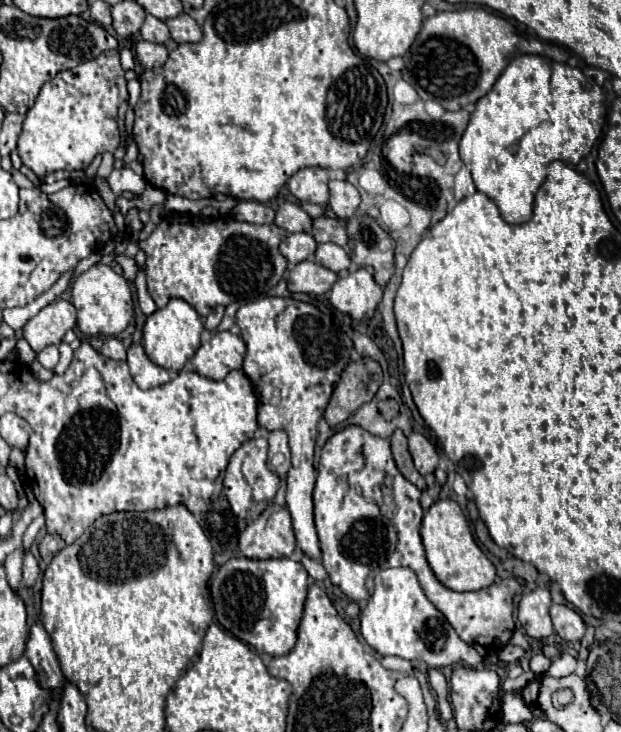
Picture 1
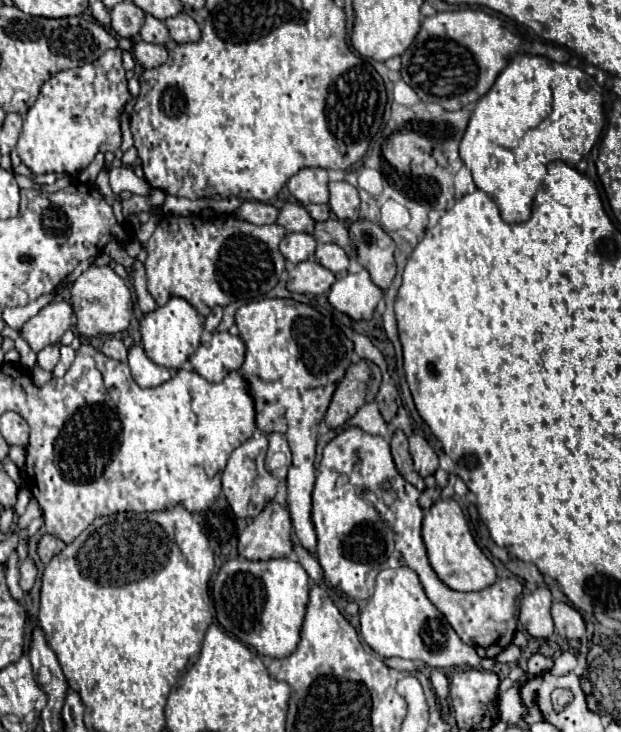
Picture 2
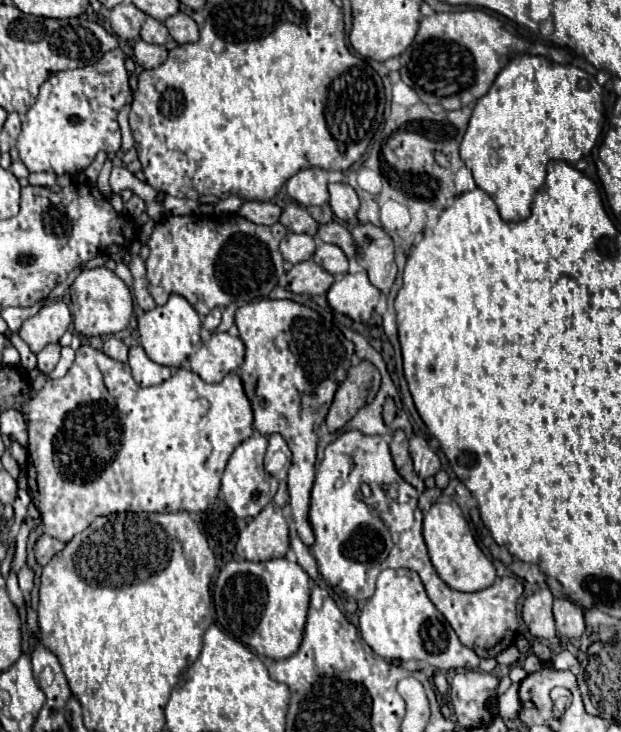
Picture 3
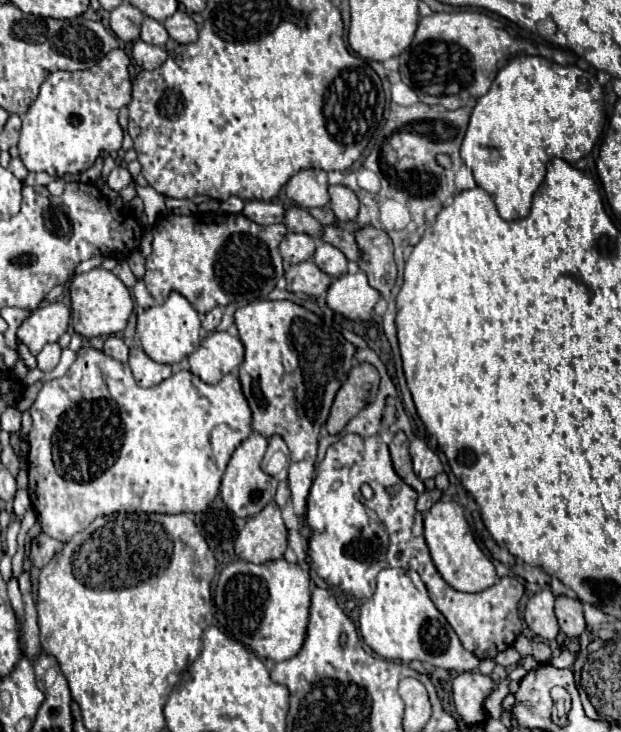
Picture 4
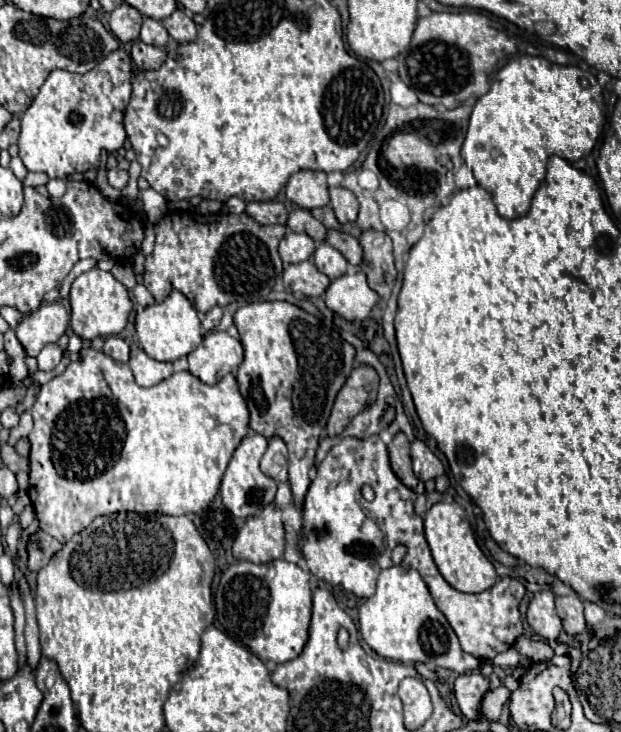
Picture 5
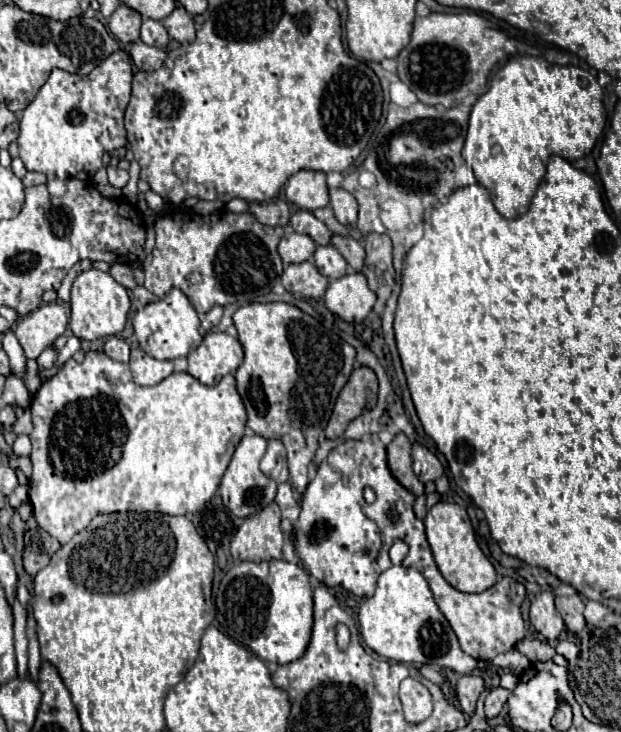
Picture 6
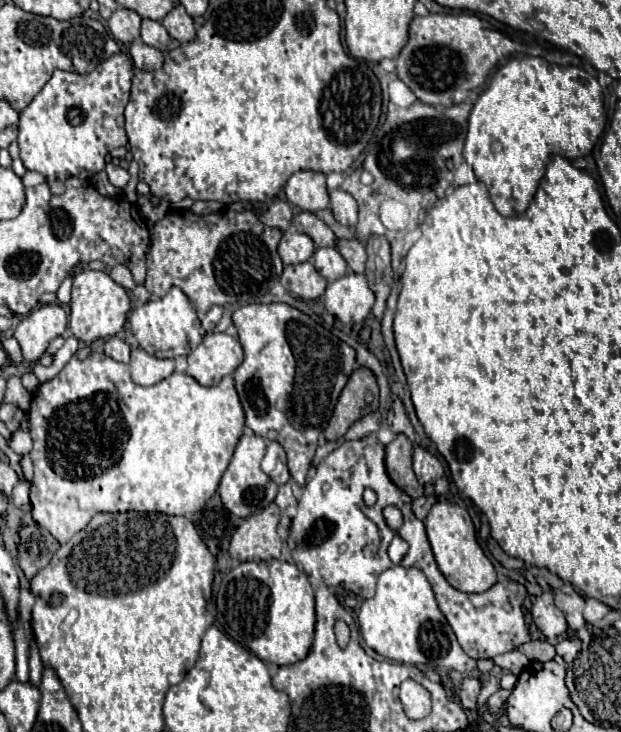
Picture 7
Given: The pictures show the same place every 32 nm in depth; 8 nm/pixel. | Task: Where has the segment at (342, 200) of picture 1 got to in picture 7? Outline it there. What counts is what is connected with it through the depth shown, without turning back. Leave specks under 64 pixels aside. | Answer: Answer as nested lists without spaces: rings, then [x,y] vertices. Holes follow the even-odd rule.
[[[332,190],[330,192],[330,208],[334,212],[334,218],[348,226],[348,228],[354,228],[356,222],[358,222],[358,206],[356,206],[356,200],[352,194],[344,192],[344,190]]]

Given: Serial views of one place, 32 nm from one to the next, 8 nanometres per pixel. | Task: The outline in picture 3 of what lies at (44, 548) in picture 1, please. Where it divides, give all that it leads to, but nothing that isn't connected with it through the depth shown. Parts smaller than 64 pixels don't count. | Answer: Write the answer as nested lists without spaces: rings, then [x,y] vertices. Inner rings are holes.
[[[42,536],[42,538],[36,542],[34,552],[36,552],[36,558],[38,558],[40,564],[48,564],[50,558],[52,558],[58,550],[62,550],[62,548],[64,548],[64,542],[58,542],[58,540],[50,538],[50,536]]]

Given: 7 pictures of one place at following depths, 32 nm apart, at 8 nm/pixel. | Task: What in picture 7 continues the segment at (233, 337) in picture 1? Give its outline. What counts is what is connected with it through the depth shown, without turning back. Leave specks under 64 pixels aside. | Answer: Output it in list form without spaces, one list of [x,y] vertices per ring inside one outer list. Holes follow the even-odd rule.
[[[208,332],[202,344],[188,354],[186,374],[202,386],[216,386],[224,376],[232,374],[242,364],[244,352],[237,337],[224,332]]]

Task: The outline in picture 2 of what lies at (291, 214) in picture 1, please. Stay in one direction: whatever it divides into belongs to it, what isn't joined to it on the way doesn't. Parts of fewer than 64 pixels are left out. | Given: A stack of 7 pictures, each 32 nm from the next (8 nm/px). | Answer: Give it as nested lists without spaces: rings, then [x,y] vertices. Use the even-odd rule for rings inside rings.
[[[286,202],[280,208],[276,222],[280,226],[284,226],[288,232],[306,232],[306,234],[314,232],[314,220],[310,218],[310,214],[300,204]]]

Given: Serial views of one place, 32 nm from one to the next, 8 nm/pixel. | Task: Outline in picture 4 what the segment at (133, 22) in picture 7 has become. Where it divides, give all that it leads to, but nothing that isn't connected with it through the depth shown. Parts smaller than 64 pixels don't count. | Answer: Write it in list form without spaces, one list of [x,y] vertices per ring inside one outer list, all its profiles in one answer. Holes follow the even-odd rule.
[[[122,2],[110,12],[110,28],[122,42],[136,42],[140,38],[144,14],[130,2]]]

